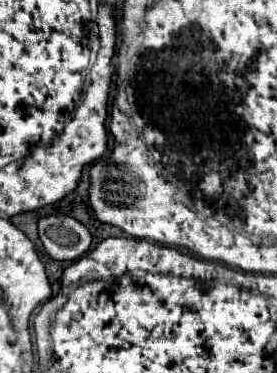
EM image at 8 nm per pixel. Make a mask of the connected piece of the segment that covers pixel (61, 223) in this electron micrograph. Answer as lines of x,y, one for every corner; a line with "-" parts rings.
45,216
39,220
39,240
55,260
77,260
91,246
89,230
71,216

